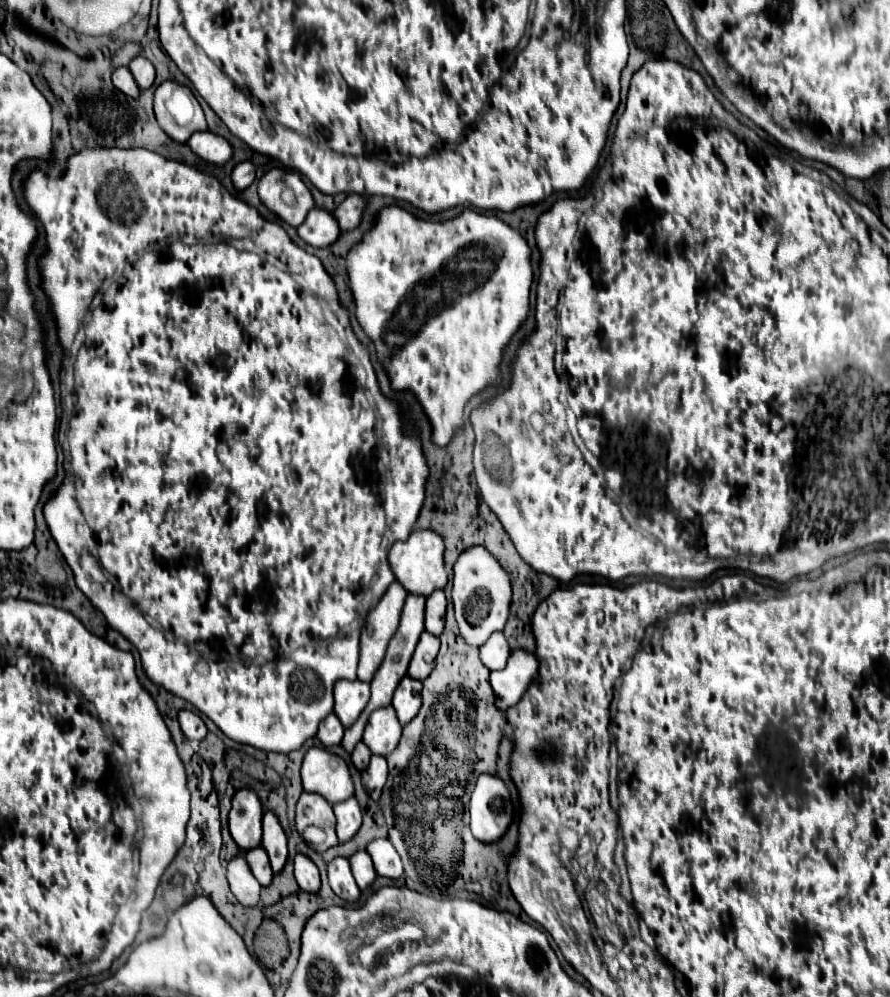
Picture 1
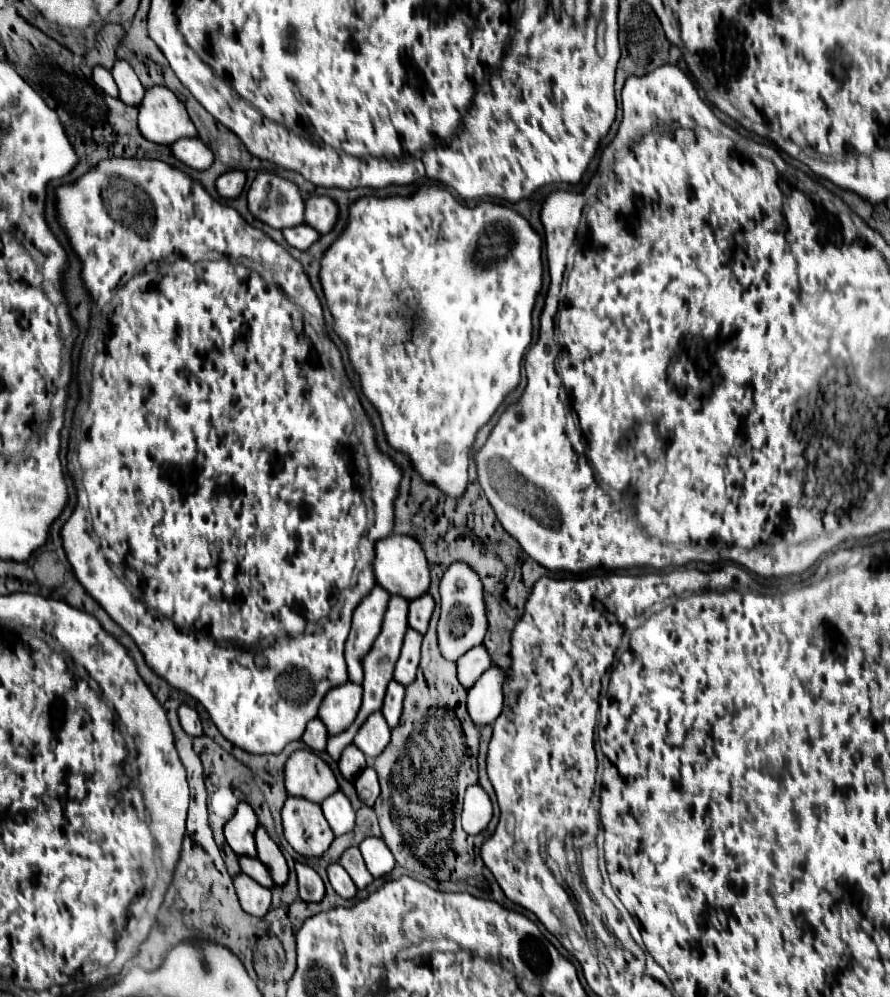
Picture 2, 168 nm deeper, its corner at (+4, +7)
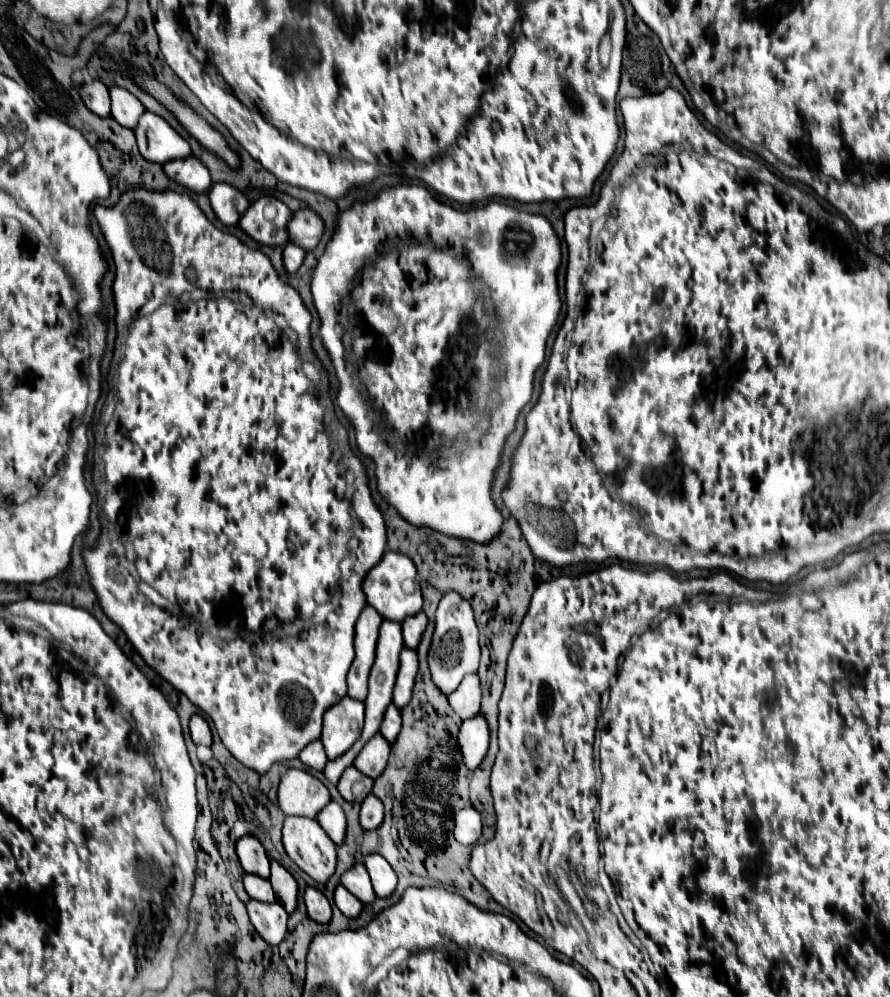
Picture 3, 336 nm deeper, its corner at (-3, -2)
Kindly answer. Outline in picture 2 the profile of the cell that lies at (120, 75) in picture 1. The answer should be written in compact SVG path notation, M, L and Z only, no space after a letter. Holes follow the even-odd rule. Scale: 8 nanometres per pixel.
M97 65L97 67L93 69L93 81L95 81L95 83L97 83L105 93L117 97L117 85L113 83L113 75L111 75L109 69Z

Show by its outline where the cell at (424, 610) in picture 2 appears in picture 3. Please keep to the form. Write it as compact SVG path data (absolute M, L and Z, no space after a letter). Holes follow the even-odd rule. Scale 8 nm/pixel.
M420 612L420 614L416 614L416 616L410 616L408 620L404 620L404 622L402 622L404 646L408 646L408 648L412 648L412 650L418 648L426 624L428 624L428 618L424 616L424 612Z

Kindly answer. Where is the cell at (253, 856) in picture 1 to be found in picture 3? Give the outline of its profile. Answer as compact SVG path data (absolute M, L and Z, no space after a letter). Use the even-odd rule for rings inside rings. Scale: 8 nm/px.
M246 874L244 876L244 888L246 888L246 892L248 892L248 896L252 900L258 900L258 902L276 902L276 896L274 896L274 890L272 890L270 882L260 878L260 876Z

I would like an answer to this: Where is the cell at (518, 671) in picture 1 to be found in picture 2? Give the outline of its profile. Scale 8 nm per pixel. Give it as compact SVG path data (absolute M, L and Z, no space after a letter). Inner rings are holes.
M489 667L481 679L469 689L469 715L477 725L487 725L497 719L503 709L503 685L509 679L509 671L497 671Z

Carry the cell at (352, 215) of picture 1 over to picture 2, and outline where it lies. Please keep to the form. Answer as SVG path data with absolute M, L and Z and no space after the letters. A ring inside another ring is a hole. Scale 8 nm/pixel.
M309 197L305 201L305 223L317 229L321 235L329 233L337 223L339 207L331 197Z

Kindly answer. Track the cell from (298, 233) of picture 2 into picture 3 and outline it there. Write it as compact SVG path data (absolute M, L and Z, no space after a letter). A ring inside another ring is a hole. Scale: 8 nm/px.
M286 244L284 246L284 252L282 252L282 260L284 260L284 268L286 268L286 272L288 274L292 274L292 272L296 272L298 268L300 268L300 264L302 264L302 260L304 260L304 250L302 248L298 248L296 244Z

